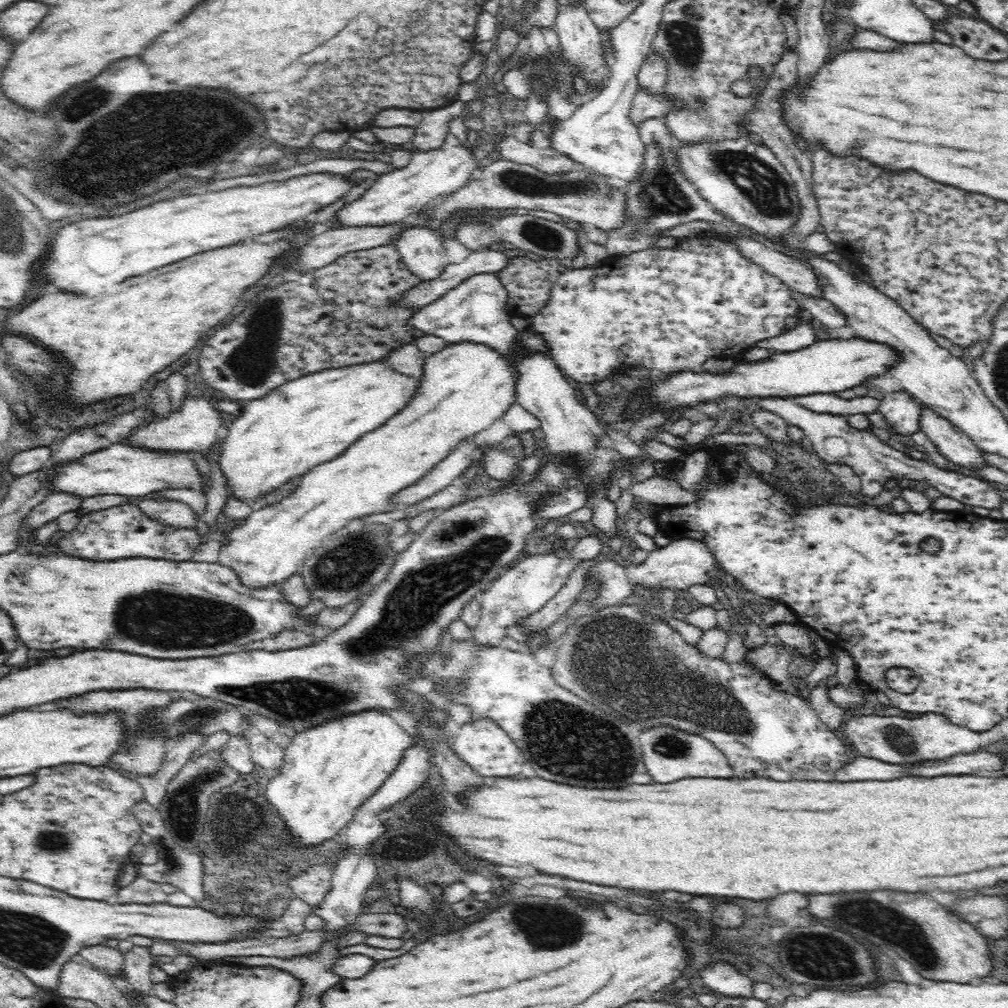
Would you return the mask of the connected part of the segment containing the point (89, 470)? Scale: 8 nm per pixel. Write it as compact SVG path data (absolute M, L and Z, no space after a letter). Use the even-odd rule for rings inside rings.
M110 444L83 455L78 464L58 468L58 476L54 480L56 490L68 493L69 496L88 497L100 494L121 494L122 496L144 496L151 498L151 494L164 487L191 487L202 493L202 479L200 472L187 454L170 454L180 458L160 458L166 456L164 452L150 452L133 448L132 445Z

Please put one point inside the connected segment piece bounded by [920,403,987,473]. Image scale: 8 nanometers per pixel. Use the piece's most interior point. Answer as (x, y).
(955, 444)

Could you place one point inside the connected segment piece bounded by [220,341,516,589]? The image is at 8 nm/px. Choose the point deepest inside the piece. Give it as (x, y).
(461, 390)

